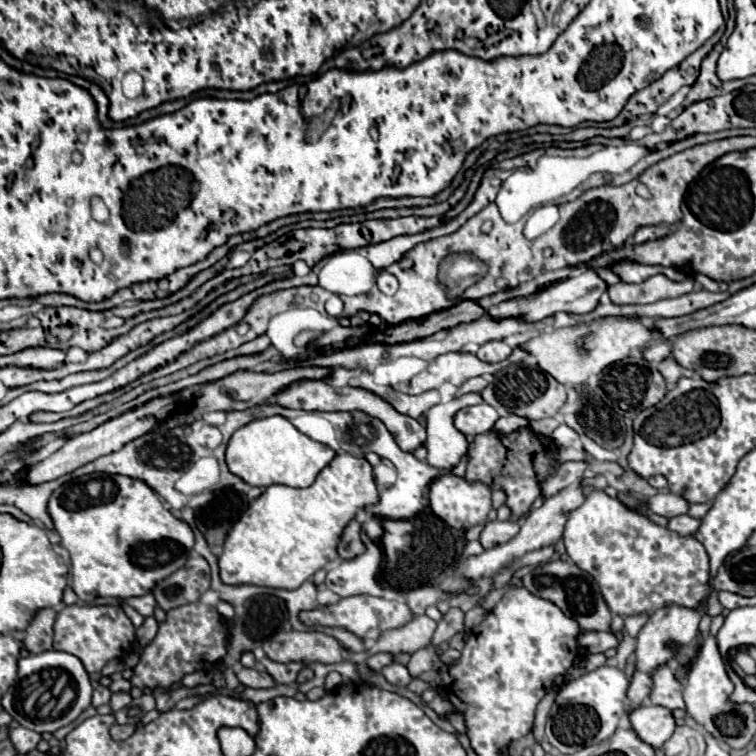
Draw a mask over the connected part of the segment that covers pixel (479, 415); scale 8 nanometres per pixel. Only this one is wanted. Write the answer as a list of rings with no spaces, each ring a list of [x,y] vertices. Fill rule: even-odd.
[[[480,403],[480,405],[474,405],[474,407],[468,407],[468,409],[462,409],[456,413],[456,427],[464,433],[464,435],[482,435],[482,433],[488,433],[494,423],[498,421],[498,413],[494,407],[486,405],[486,403]]]

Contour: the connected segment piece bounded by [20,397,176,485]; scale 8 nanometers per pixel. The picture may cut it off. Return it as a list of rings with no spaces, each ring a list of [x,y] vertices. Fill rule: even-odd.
[[[158,397],[158,399],[154,399],[154,401],[150,401],[150,403],[146,403],[146,405],[142,405],[142,407],[136,407],[136,409],[132,409],[132,411],[120,415],[120,417],[114,417],[114,419],[102,423],[100,427],[96,427],[96,429],[92,429],[92,431],[88,431],[88,433],[80,433],[80,435],[68,439],[68,441],[66,441],[58,451],[54,451],[50,457],[46,457],[44,461],[32,465],[20,479],[22,479],[26,485],[38,485],[38,483],[52,481],[52,479],[58,479],[58,477],[62,477],[62,475],[68,475],[68,473],[72,473],[74,469],[78,469],[78,467],[82,467],[82,465],[86,465],[86,463],[90,463],[90,461],[102,457],[102,455],[114,453],[114,451],[122,449],[128,441],[132,441],[132,439],[136,439],[136,437],[142,437],[142,435],[148,433],[154,425],[158,425],[162,419],[166,419],[166,417],[170,415],[170,411],[174,409],[174,405],[176,405],[176,401],[174,401],[172,397]]]

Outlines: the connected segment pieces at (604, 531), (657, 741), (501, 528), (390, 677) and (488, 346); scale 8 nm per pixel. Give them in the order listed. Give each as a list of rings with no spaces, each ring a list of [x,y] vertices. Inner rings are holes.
[[[590,491],[590,493],[586,495],[584,503],[582,503],[578,509],[574,509],[574,511],[568,513],[568,521],[566,521],[566,527],[564,527],[564,545],[566,545],[568,557],[570,557],[580,569],[584,569],[586,573],[590,573],[590,575],[598,581],[598,585],[600,585],[600,589],[602,589],[602,595],[604,595],[608,607],[610,607],[612,613],[616,613],[616,615],[634,615],[634,613],[644,613],[644,611],[646,611],[646,613],[652,613],[654,609],[664,607],[664,605],[668,605],[668,603],[676,603],[676,605],[682,605],[682,607],[698,607],[698,605],[706,603],[708,597],[710,597],[710,593],[712,593],[712,587],[708,585],[708,579],[710,579],[710,575],[708,575],[708,555],[706,555],[704,547],[702,547],[694,537],[680,537],[678,533],[672,533],[672,531],[666,529],[666,527],[654,525],[652,521],[648,521],[648,517],[638,515],[636,511],[630,511],[630,509],[624,507],[618,499],[606,495],[604,491]]]
[[[640,705],[630,715],[632,731],[648,745],[662,749],[664,741],[674,733],[676,723],[670,709],[662,709],[656,705]]]
[[[490,521],[484,525],[482,533],[480,533],[480,543],[484,549],[490,549],[494,545],[500,545],[500,543],[506,543],[510,541],[516,533],[520,531],[520,525],[514,523],[514,521]]]
[[[390,663],[390,665],[386,665],[380,673],[382,673],[382,675],[386,677],[386,681],[390,681],[392,685],[402,685],[402,687],[406,687],[406,685],[412,681],[408,669],[406,669],[404,665],[400,665],[400,663]]]
[[[488,341],[478,349],[478,357],[488,363],[498,363],[504,361],[512,353],[512,347],[508,347],[504,341]]]

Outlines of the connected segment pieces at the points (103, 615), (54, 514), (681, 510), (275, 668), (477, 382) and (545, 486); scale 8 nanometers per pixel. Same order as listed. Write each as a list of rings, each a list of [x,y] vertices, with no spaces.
[[[70,605],[64,607],[54,623],[54,649],[76,655],[88,673],[98,673],[110,659],[122,659],[136,647],[136,629],[122,607]]]
[[[90,473],[70,479],[52,493],[48,501],[48,515],[56,533],[60,535],[60,545],[70,553],[72,589],[78,599],[86,603],[94,601],[96,597],[128,599],[150,593],[158,581],[178,571],[186,563],[186,555],[194,545],[192,529],[182,519],[176,519],[154,491],[144,481],[124,475]]]
[[[656,493],[652,497],[644,497],[646,501],[646,507],[656,513],[656,515],[662,515],[662,517],[676,517],[676,515],[684,515],[688,511],[688,503],[674,495],[674,493]]]
[[[264,657],[260,661],[266,669],[266,673],[278,683],[278,685],[290,685],[296,681],[296,675],[302,667],[306,667],[304,663],[276,663],[276,661],[270,661],[268,657]]]
[[[472,377],[472,379],[464,381],[458,387],[458,395],[464,395],[464,393],[480,393],[484,387],[486,387],[486,381],[482,377]]]
[[[568,461],[568,463],[562,463],[552,477],[548,477],[544,483],[542,483],[542,497],[548,499],[552,495],[556,495],[558,491],[562,491],[564,487],[576,483],[586,471],[586,463],[574,463],[574,461]]]

